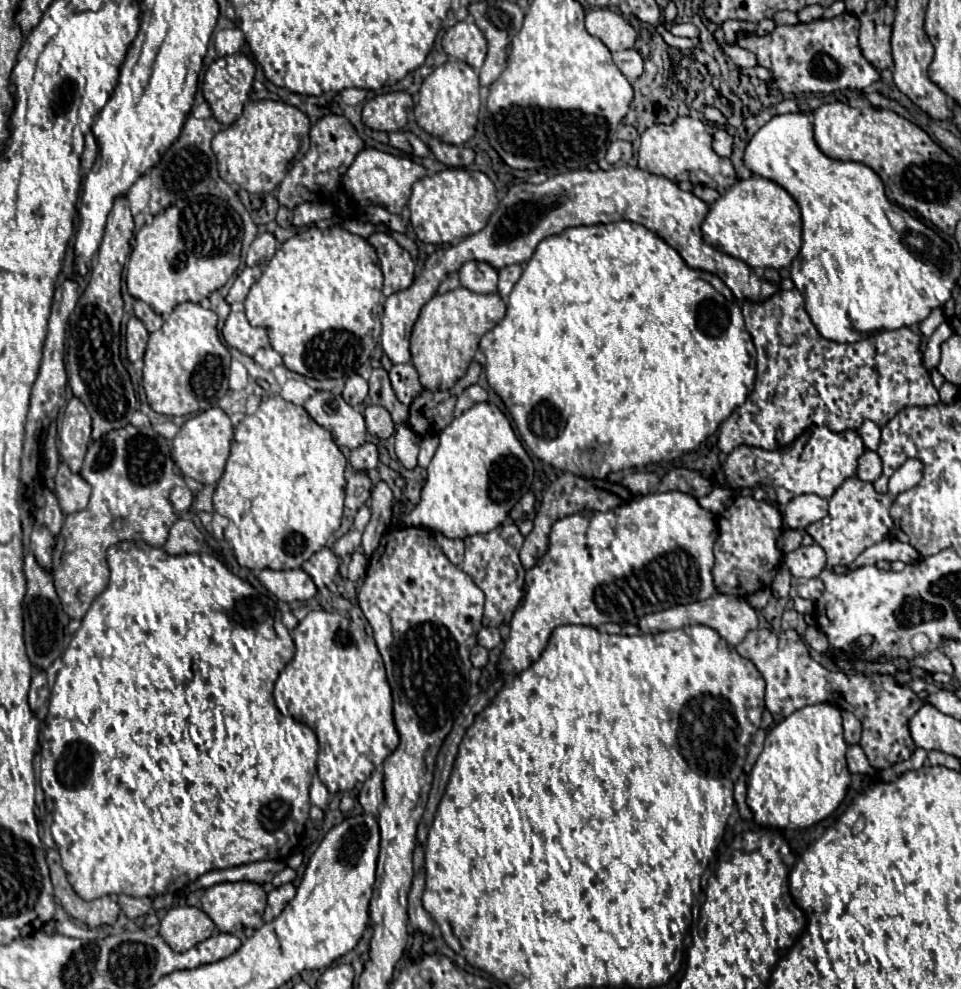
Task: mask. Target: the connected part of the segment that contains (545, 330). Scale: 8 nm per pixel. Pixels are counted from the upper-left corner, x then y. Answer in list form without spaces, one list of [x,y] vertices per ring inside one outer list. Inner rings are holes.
[[[625,220],[615,224],[567,228],[563,234],[545,238],[537,246],[533,258],[525,264],[523,274],[509,296],[505,318],[481,338],[479,348],[487,358],[485,374],[489,386],[501,396],[529,450],[549,466],[587,479],[604,479],[610,472],[680,458],[711,436],[717,426],[731,416],[733,408],[745,402],[755,382],[755,350],[745,330],[741,308],[731,290],[717,276],[689,268],[677,250],[673,250],[655,232]]]

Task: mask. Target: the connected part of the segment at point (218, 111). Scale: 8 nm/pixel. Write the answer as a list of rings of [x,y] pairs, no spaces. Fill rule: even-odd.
[[[241,52],[213,60],[213,64],[211,64],[211,66],[207,68],[207,72],[205,72],[203,96],[205,96],[207,104],[211,106],[213,118],[215,118],[217,122],[229,126],[229,124],[233,124],[233,122],[241,116],[243,106],[245,106],[245,102],[249,100],[253,76],[255,76],[255,66],[253,66],[253,62],[251,62],[245,54],[241,54]]]

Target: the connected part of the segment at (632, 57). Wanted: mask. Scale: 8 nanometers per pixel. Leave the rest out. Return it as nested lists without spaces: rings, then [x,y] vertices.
[[[637,50],[613,52],[613,60],[615,60],[617,68],[627,76],[629,82],[635,82],[643,74],[643,58]]]

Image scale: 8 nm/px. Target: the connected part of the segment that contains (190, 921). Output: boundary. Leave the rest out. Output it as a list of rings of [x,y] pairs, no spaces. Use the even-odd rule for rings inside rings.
[[[179,906],[165,914],[159,934],[175,952],[185,952],[201,940],[213,936],[215,924],[201,908]]]

